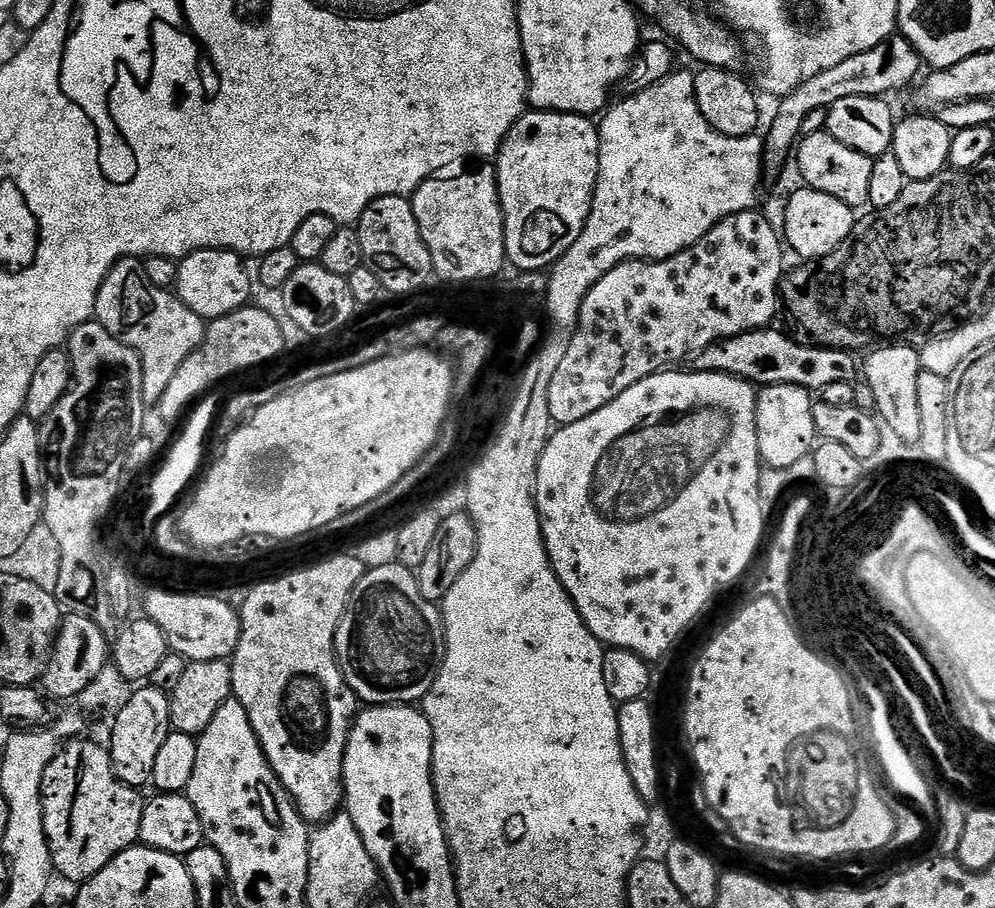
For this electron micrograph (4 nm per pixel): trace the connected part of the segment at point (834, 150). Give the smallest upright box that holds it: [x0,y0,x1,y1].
[794,130,874,210]

